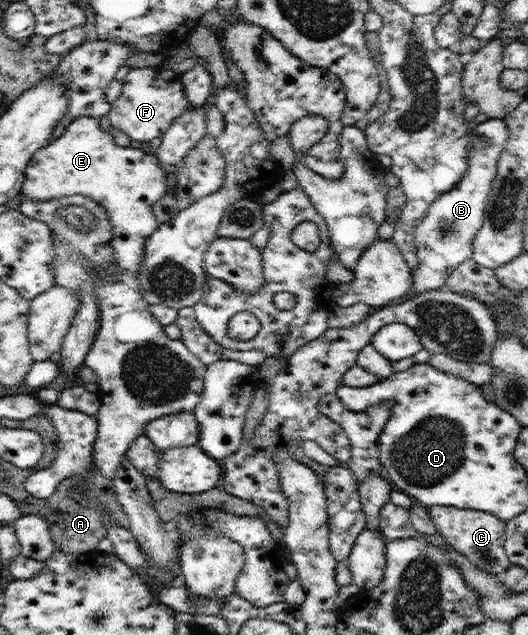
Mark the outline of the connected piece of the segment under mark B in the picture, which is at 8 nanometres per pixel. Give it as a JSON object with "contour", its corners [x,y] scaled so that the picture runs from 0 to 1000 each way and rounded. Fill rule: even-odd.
{"contour":[[[924,184],[900,200],[892,231],[884,238],[888,239],[884,272],[877,276],[869,288],[862,290],[862,296],[839,304],[813,323],[801,348],[784,364],[794,416],[790,422],[778,425],[780,452],[773,460],[775,466],[843,452],[843,441],[854,425],[881,408],[894,405],[896,378],[919,346],[919,315],[930,302],[930,290],[941,272],[945,244],[962,216],[964,200],[953,186]]]}

